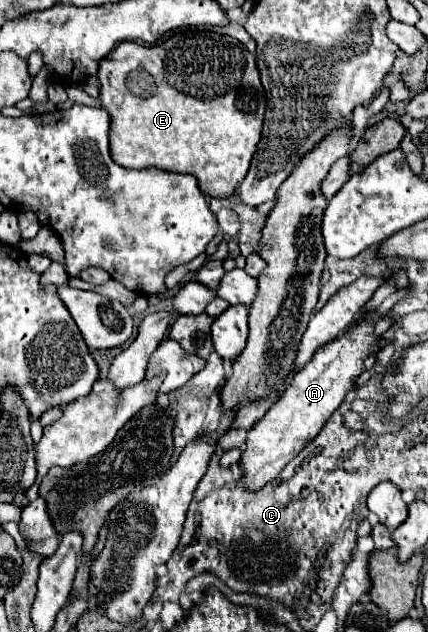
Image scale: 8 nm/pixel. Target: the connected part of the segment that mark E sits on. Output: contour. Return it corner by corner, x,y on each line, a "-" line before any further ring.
202,29
176,33
162,45
152,47
130,41
120,43
100,61
98,83
100,105
112,117
110,153
118,165
128,169
156,167
170,173
194,175
204,195
220,199
228,199
240,187
260,141
266,107
266,95
260,83
256,61
242,43
232,37

